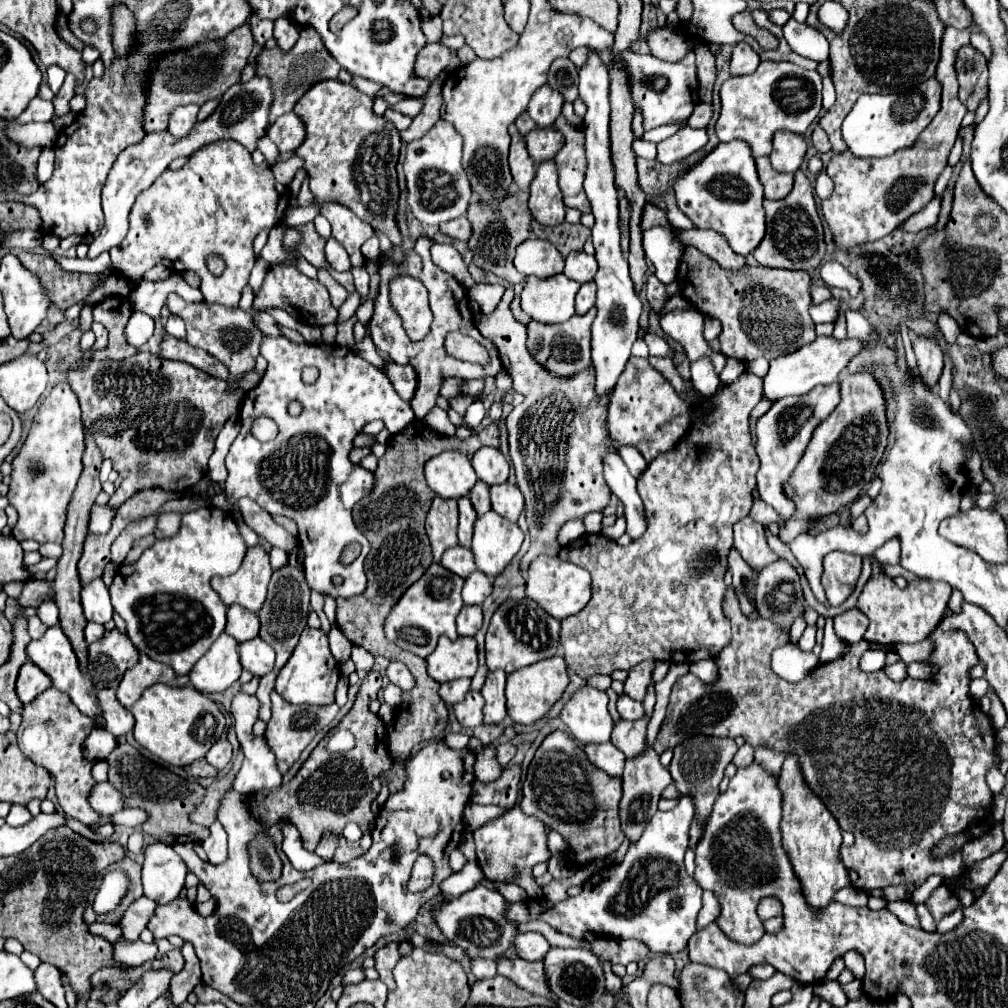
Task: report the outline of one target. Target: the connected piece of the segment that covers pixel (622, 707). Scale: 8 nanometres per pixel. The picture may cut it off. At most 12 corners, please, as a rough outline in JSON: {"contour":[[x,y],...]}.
{"contour":[[626,694],[618,698],[618,712],[624,720],[646,716],[642,702]]}

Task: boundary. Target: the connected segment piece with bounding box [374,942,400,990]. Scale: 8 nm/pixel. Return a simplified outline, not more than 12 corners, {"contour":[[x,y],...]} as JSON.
{"contour":[[392,942],[374,954],[380,980],[392,990],[392,970],[400,960]]}

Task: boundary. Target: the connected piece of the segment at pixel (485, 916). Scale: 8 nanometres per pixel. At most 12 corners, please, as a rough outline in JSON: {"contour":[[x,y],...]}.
{"contour":[[478,884],[440,900],[432,918],[470,958],[512,946],[500,892]]}

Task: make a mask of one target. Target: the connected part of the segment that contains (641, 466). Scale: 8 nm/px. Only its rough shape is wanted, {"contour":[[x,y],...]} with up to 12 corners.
{"contour":[[632,446],[620,448],[630,473],[638,478],[648,466]]}

